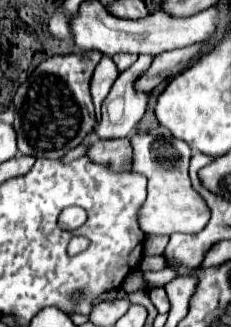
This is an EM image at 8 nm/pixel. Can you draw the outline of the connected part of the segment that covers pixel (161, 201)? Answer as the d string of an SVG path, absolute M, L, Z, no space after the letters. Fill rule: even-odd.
M133 134L131 136L133 148L133 168L131 172L139 172L147 178L147 198L139 208L139 226L145 234L173 234L185 232L195 234L203 230L209 222L209 208L203 198L191 188L189 182L189 158L191 150L183 140L177 138L163 138L151 134Z

